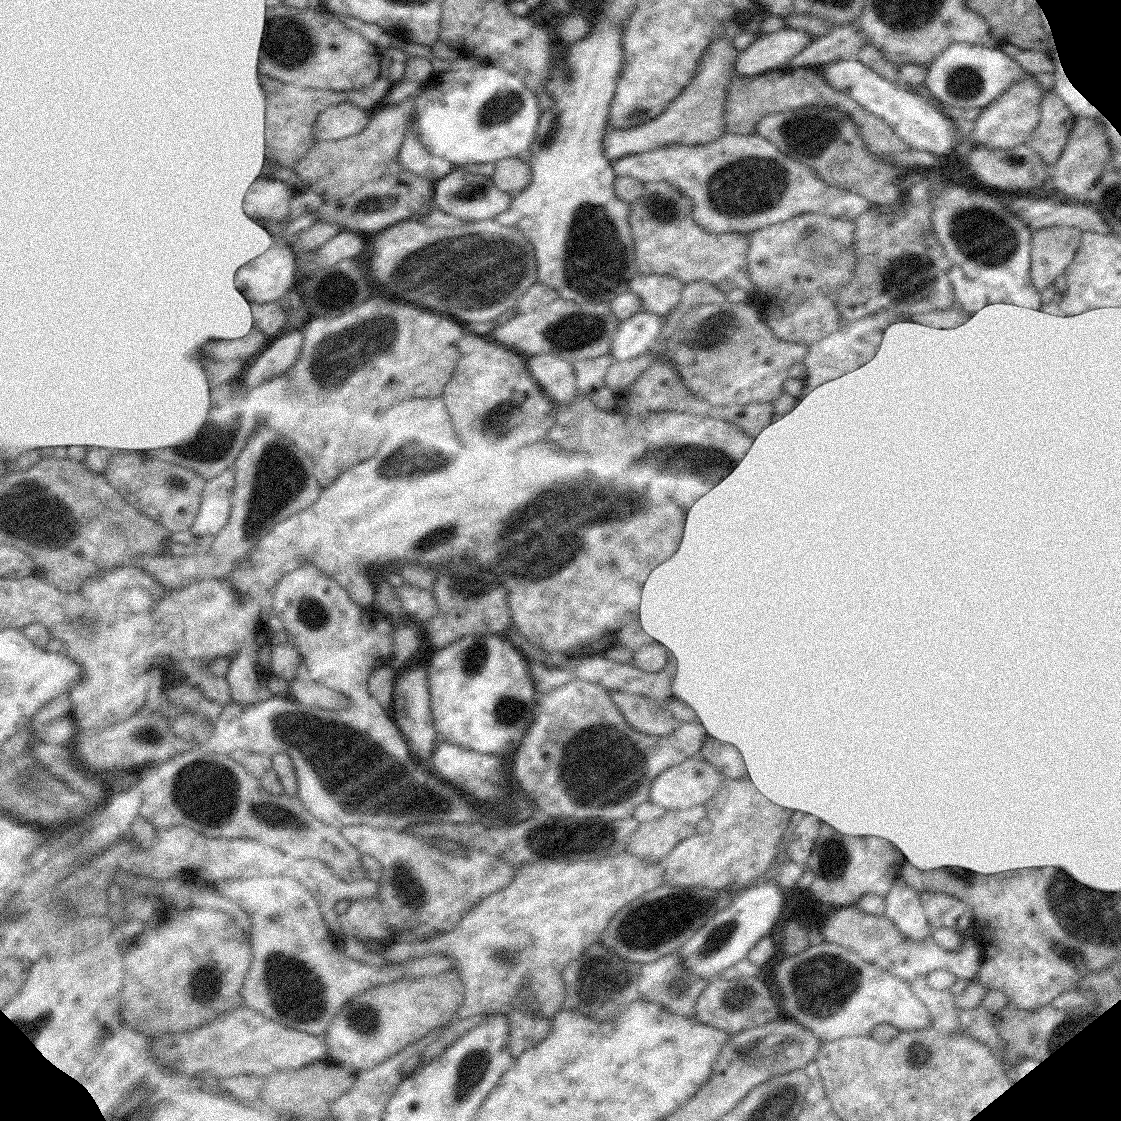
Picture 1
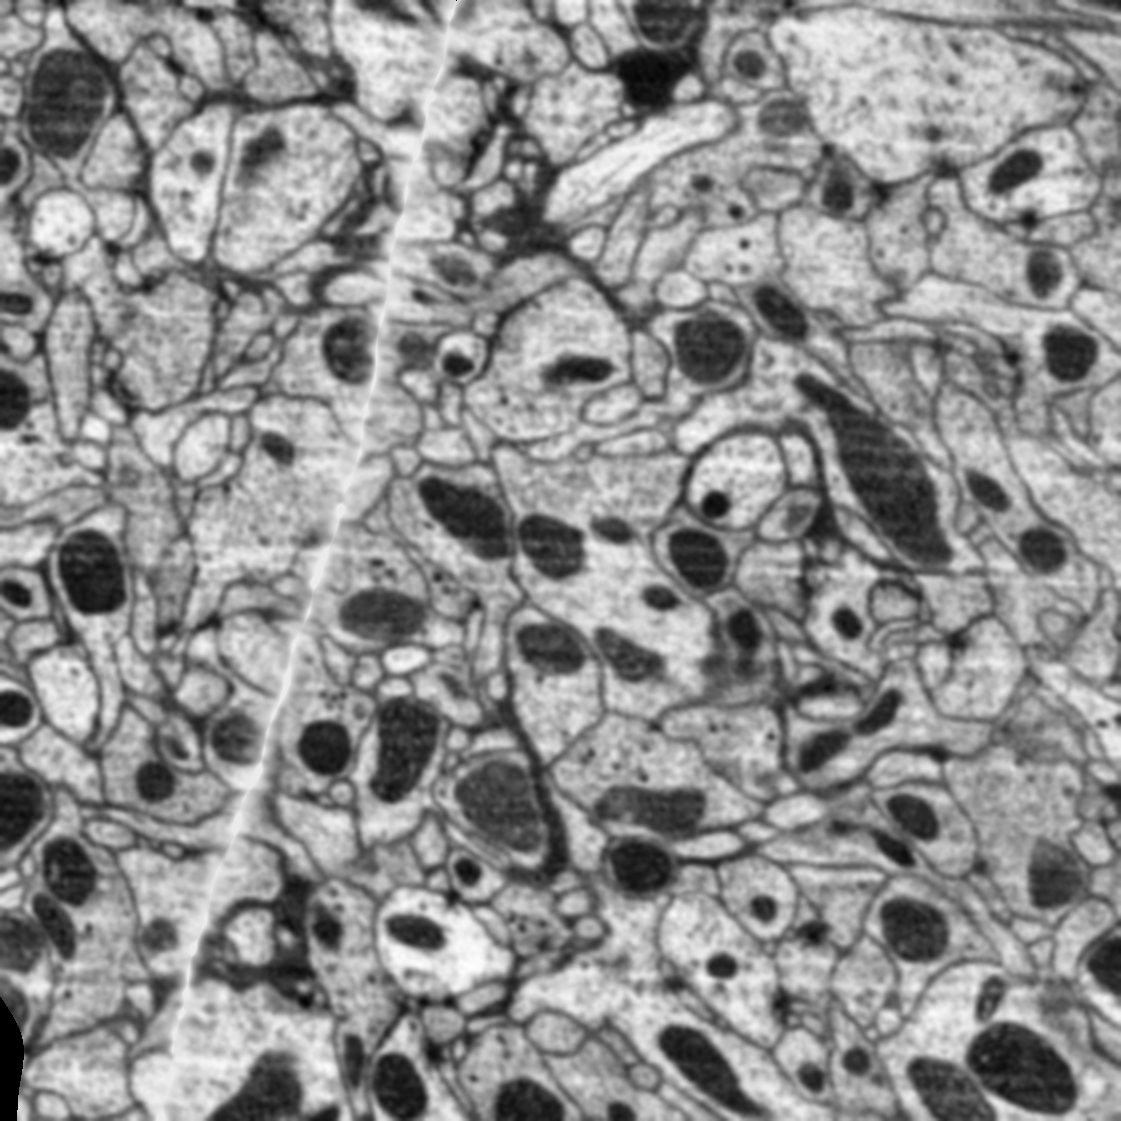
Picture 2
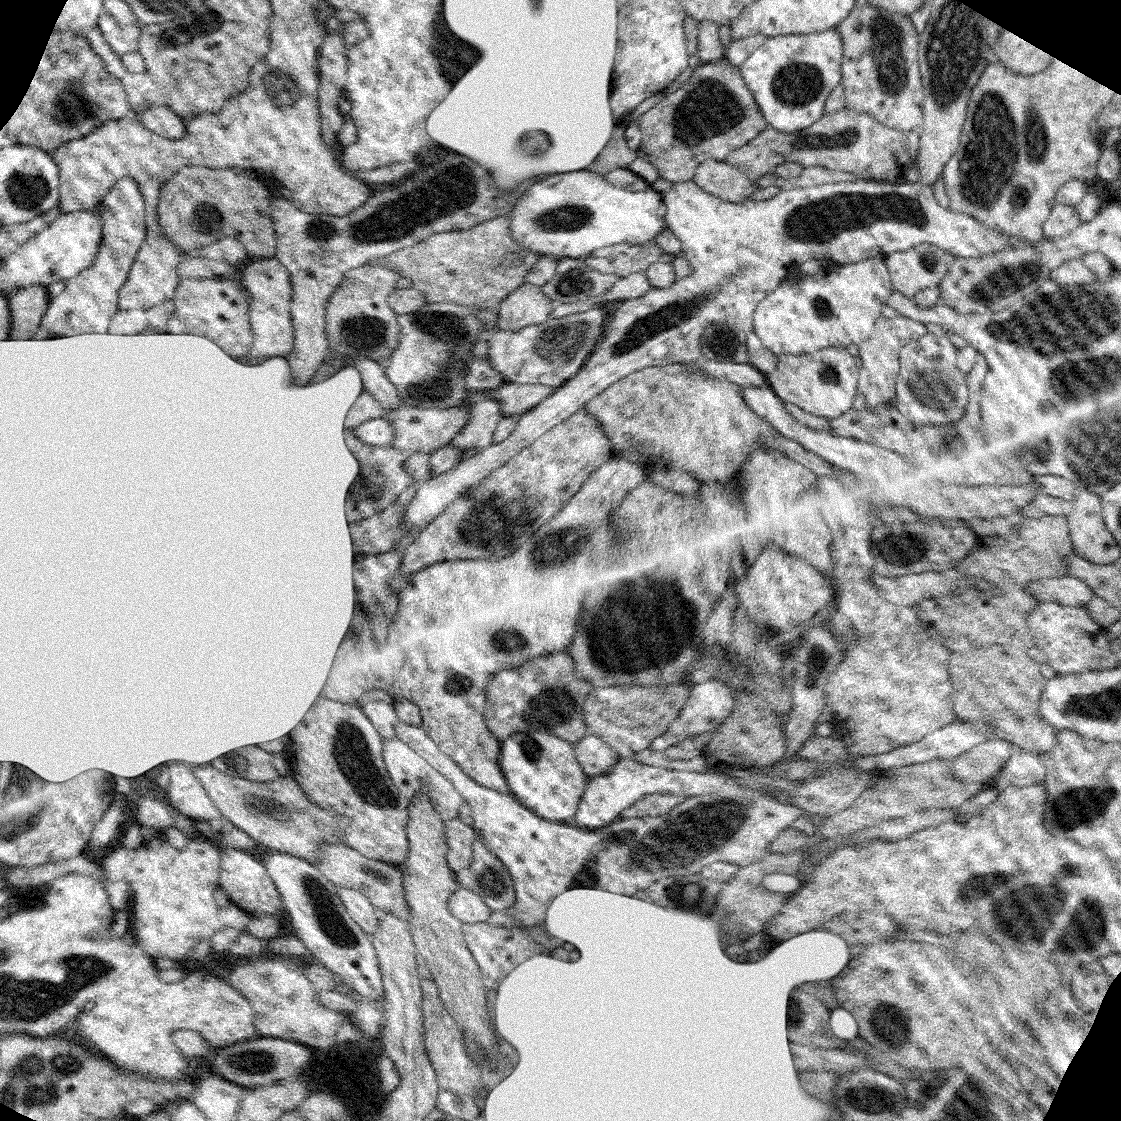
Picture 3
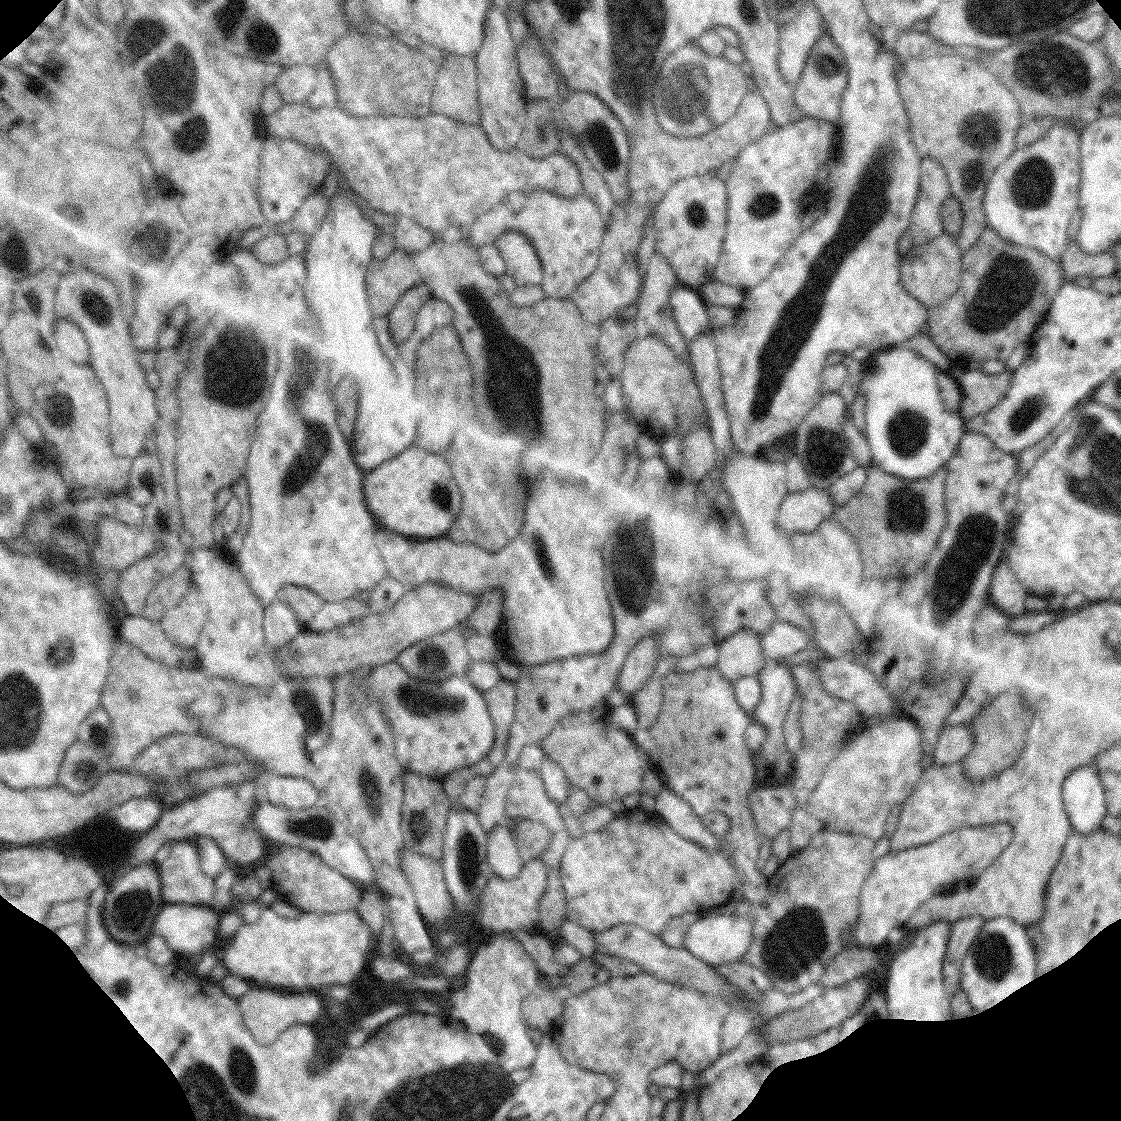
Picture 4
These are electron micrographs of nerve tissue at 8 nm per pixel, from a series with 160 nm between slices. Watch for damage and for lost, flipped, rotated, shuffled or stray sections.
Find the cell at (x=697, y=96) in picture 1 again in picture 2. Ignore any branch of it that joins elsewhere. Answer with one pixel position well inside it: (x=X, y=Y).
(x=332, y=834)

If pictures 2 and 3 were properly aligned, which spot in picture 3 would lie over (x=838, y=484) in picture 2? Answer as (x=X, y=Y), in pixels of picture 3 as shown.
(x=632, y=820)

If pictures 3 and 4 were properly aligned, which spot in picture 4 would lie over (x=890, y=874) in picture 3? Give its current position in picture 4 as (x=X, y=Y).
(x=223, y=198)

